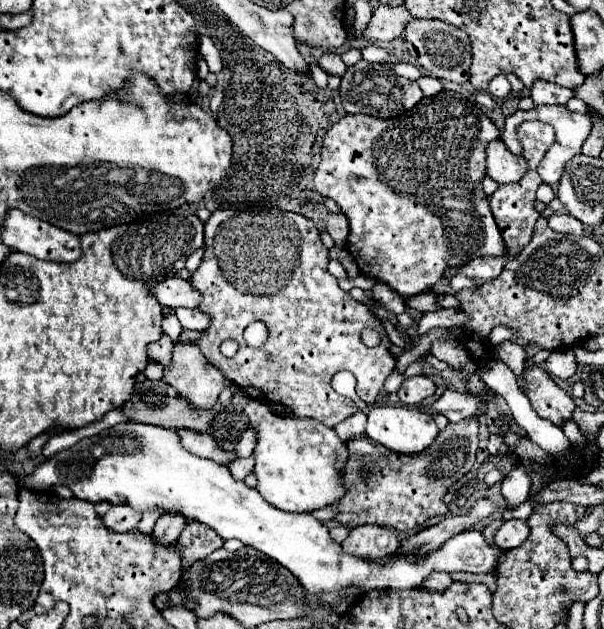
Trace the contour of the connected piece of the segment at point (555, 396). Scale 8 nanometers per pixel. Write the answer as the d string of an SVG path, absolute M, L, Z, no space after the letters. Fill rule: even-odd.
M539 366L527 368L523 372L523 380L525 380L523 392L527 394L533 410L541 418L561 426L567 418L573 416L573 410L577 408L573 398L567 392L563 392L543 368Z

